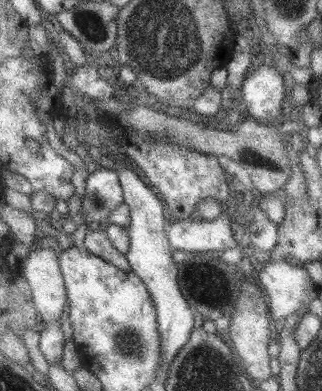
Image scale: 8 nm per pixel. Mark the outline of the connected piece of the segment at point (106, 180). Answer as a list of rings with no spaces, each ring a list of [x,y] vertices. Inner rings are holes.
[[[99,167],[88,174],[81,197],[81,211],[75,216],[77,226],[82,221],[100,222],[108,220],[108,213],[123,202],[123,192],[114,171]]]

